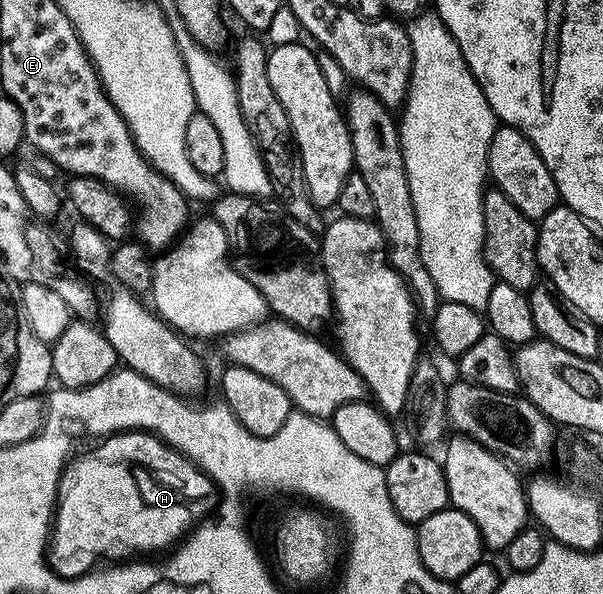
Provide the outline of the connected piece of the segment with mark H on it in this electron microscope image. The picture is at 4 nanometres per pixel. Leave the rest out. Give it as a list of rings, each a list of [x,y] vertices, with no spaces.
[[[125,430],[118,434],[107,435],[101,446],[93,448],[89,454],[84,454],[76,463],[65,469],[60,476],[60,489],[56,492],[56,508],[54,521],[50,527],[50,549],[46,554],[46,561],[58,578],[80,578],[89,573],[97,565],[99,558],[104,560],[132,560],[137,557],[139,550],[164,550],[175,547],[209,513],[208,497],[214,494],[214,483],[207,474],[202,473],[195,464],[184,454],[178,453],[174,447],[167,446],[161,438],[142,430]]]

